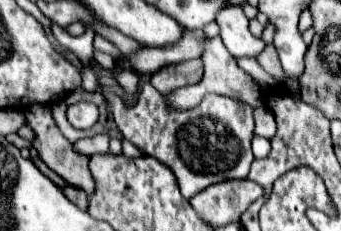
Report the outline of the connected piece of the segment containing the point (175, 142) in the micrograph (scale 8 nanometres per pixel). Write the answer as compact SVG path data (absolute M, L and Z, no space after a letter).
M149 82L143 84L139 100L131 108L125 108L115 92L107 92L105 96L111 104L111 114L121 134L145 156L157 158L161 164L169 166L185 198L195 196L199 190L205 190L215 182L247 178L253 162L251 106L245 106L233 98L209 94L195 108L175 110L167 104L167 98L161 96Z

